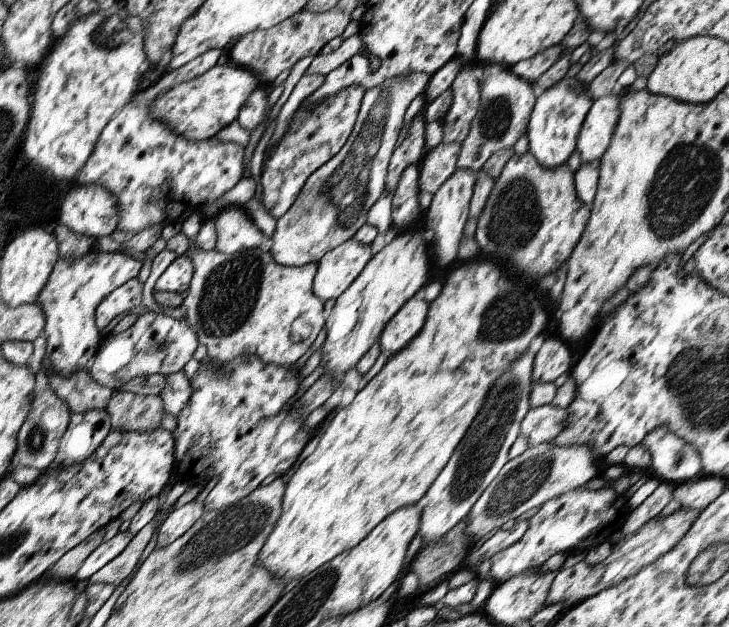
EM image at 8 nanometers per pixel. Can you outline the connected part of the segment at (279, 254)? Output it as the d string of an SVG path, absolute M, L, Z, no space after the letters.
M428 73L393 76L364 93L355 127L346 144L334 158L325 162L305 180L294 204L284 216L277 220L273 238L266 247L269 248L278 264L302 266L308 263L319 263L328 251L334 250L338 245L352 238L366 224L367 210L385 189L389 160L404 124L404 114L408 106L412 104L412 100L425 92L431 76Z

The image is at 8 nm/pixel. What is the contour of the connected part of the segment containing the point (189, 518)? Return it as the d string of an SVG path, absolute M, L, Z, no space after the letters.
M198 500L174 509L158 530L157 546L165 547L180 538L203 514L205 506Z

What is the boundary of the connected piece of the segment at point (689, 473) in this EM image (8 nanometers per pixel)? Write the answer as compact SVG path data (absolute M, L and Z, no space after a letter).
M658 425L643 440L651 445L652 475L674 486L701 475L699 452L666 425Z

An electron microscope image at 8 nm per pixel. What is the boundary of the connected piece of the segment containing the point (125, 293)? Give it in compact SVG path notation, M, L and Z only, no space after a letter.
M137 277L128 280L126 284L113 290L98 305L95 312L96 326L101 331L106 328L114 318L128 314L134 308L142 305L143 284L140 284Z

